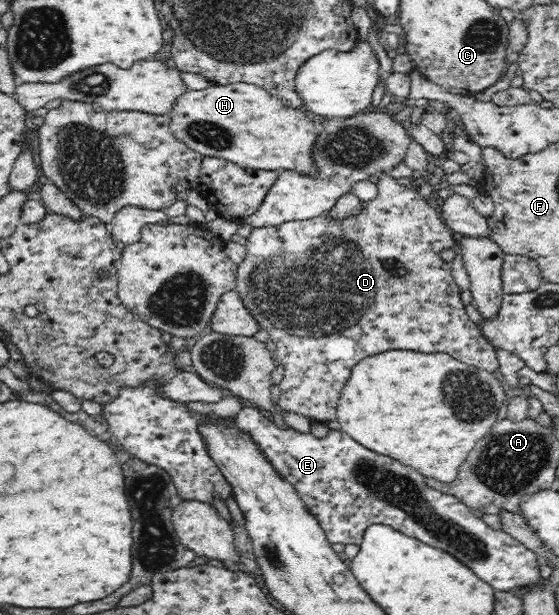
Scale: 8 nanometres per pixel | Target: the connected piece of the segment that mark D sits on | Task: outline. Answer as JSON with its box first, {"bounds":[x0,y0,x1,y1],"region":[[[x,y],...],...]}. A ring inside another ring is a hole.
{"bounds":[236,171,499,423],"region":[[[382,171],[376,178],[378,193],[374,199],[365,202],[363,212],[353,218],[345,220],[330,221],[324,216],[302,221],[289,221],[281,223],[276,227],[253,228],[247,238],[246,257],[238,265],[236,291],[246,303],[246,308],[258,322],[261,329],[268,332],[270,341],[276,346],[273,352],[273,359],[276,364],[284,367],[284,377],[279,383],[280,396],[277,404],[282,412],[289,414],[300,414],[312,422],[328,423],[337,421],[338,402],[350,377],[352,367],[370,355],[382,353],[382,351],[418,351],[422,353],[446,353],[452,358],[461,361],[469,366],[474,366],[486,371],[499,369],[499,363],[495,348],[486,341],[476,329],[476,325],[466,315],[464,303],[462,303],[460,287],[456,285],[450,272],[450,264],[442,262],[440,251],[444,249],[456,249],[453,231],[446,225],[446,222],[436,212],[436,203],[430,203],[422,198],[414,190],[400,184],[390,171]]]}

